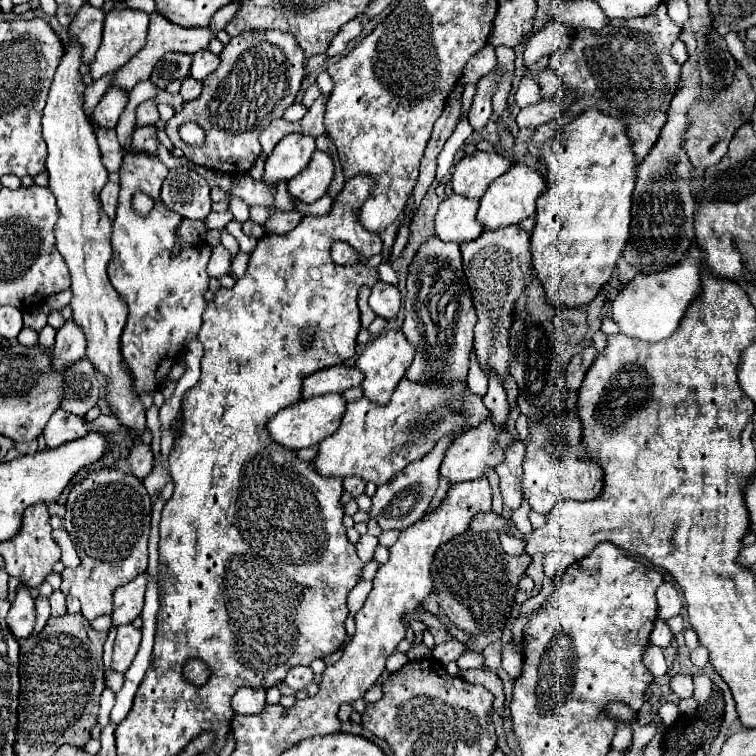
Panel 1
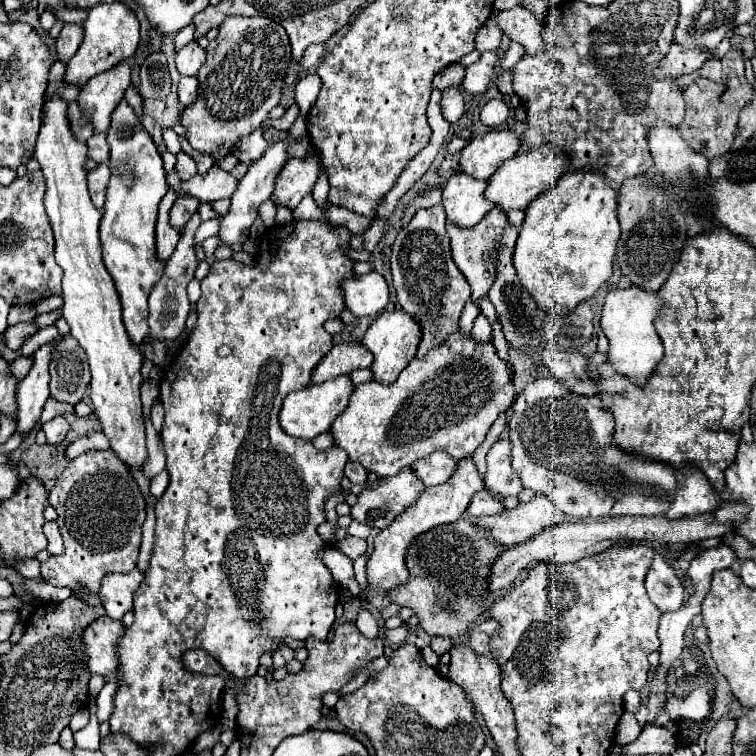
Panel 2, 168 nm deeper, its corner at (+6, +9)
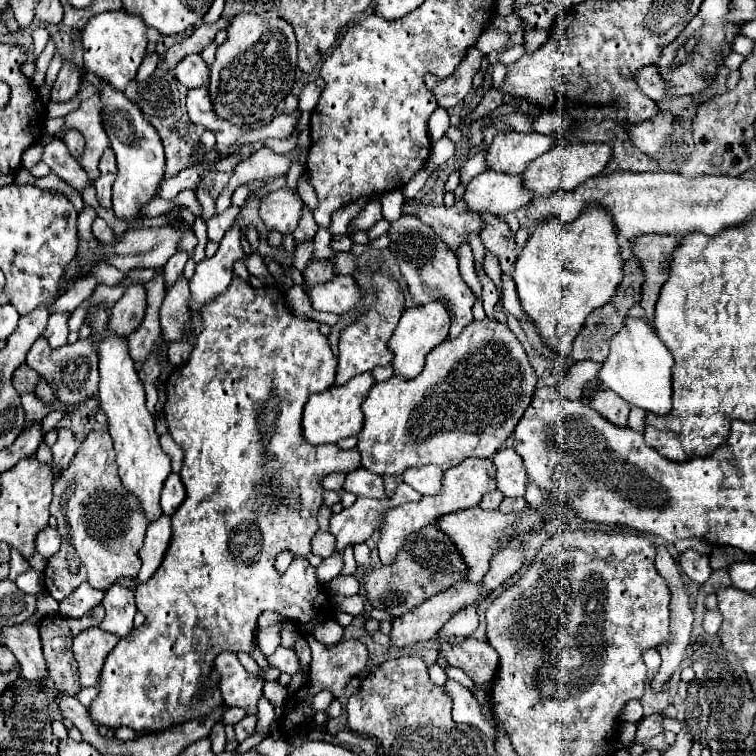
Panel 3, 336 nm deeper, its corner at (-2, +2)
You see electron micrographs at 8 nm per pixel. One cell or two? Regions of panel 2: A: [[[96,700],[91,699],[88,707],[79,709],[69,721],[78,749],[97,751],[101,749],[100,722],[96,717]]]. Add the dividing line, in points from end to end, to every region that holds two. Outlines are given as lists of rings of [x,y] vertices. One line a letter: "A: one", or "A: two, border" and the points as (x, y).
A: two, border (88, 707), (89, 717), (86, 725), (74, 733)

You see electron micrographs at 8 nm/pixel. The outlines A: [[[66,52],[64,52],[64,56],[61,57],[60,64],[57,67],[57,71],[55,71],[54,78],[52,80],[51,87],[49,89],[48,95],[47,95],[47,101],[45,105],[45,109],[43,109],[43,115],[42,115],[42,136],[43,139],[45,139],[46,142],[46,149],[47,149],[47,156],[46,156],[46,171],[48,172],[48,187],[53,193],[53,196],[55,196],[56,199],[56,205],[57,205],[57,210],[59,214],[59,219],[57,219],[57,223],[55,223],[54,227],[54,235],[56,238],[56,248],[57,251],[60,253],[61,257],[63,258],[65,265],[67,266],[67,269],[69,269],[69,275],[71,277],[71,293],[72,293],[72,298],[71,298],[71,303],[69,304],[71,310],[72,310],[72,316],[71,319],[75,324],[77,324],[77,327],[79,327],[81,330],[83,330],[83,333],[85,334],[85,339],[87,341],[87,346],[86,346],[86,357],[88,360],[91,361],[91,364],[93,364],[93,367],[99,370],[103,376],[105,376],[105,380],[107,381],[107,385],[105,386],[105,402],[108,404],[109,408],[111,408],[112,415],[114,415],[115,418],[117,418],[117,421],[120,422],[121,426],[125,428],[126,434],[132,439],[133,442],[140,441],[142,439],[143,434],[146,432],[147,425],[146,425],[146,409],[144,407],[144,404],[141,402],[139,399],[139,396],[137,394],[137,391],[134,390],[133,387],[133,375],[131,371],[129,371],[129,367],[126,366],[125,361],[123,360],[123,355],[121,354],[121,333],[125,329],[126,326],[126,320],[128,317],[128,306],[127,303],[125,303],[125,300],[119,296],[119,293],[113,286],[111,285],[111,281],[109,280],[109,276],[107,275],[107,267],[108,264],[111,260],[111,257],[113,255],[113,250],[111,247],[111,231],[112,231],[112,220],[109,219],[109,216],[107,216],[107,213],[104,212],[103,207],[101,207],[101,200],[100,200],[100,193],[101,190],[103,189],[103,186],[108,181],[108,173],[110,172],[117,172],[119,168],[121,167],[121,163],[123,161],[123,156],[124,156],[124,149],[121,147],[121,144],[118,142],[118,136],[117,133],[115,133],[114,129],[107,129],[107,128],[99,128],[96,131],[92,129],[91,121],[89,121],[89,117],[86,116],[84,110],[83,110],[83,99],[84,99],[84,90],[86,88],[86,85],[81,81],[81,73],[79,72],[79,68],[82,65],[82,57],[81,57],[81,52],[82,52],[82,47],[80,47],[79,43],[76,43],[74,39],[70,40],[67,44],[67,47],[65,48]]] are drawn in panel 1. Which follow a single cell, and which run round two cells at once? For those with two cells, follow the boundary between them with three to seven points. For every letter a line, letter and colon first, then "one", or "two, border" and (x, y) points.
A: two, border (96, 131), (95, 136), (101, 162), (108, 172)

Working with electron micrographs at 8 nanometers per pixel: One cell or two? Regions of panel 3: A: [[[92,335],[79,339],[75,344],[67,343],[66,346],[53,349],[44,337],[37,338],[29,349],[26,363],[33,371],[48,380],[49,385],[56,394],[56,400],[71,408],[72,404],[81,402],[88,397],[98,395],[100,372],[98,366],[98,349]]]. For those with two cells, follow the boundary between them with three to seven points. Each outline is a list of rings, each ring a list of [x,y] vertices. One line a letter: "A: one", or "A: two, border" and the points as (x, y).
A: one

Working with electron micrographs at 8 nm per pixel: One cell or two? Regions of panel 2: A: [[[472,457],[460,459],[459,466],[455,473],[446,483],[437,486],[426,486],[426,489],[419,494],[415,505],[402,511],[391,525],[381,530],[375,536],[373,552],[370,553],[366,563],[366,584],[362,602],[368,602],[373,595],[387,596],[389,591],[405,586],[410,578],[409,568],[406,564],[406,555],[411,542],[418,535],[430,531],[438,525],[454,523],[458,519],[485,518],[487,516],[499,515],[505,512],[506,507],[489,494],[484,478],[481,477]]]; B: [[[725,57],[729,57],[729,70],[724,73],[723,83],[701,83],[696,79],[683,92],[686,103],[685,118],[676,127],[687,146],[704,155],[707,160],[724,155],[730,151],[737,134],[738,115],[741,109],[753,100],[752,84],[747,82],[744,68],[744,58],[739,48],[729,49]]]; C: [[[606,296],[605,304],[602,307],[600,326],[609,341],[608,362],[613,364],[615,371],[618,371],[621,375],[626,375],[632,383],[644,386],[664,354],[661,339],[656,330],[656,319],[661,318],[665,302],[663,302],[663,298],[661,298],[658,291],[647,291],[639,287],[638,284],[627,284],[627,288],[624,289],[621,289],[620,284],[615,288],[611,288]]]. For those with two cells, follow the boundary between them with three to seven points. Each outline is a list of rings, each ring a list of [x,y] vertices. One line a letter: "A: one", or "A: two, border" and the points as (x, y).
A: two, border (485, 488), (481, 488), (470, 499), (464, 514), (465, 516)
B: one
C: one

